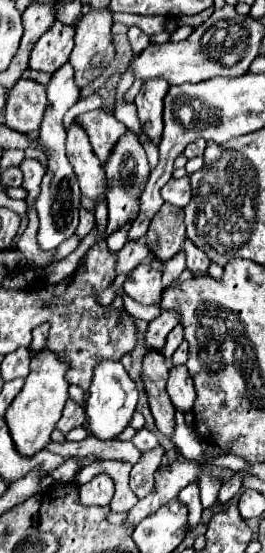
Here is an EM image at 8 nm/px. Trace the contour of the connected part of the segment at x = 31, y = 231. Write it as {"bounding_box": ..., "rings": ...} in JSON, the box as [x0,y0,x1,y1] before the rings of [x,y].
{"bounding_box":[17,207,56,268],"rings":[[[29,207],[27,216],[29,219],[28,226],[19,238],[17,249],[23,253],[27,263],[36,267],[46,268],[51,263],[51,258],[56,250],[43,251],[37,243],[37,231],[39,228],[39,219],[35,207]]]}

